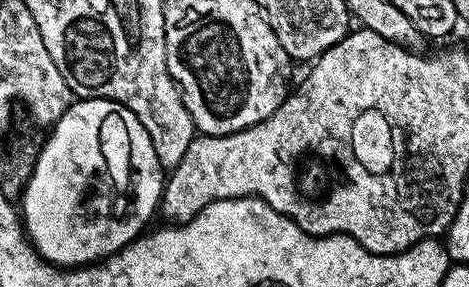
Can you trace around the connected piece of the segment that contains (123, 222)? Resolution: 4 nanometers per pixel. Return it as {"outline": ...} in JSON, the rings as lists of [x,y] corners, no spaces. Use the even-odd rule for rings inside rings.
{"outline":[[[79,99],[72,102],[71,108],[57,120],[50,128],[51,136],[47,139],[47,144],[43,148],[38,148],[37,154],[33,159],[31,175],[27,179],[27,185],[21,192],[23,199],[23,211],[21,207],[21,223],[25,228],[25,234],[34,247],[35,252],[46,259],[48,263],[54,263],[56,267],[70,269],[72,267],[86,267],[94,265],[102,260],[109,258],[110,255],[116,255],[118,251],[123,250],[128,243],[139,238],[143,227],[151,219],[151,214],[156,214],[163,197],[163,184],[165,182],[165,169],[157,161],[157,153],[153,153],[153,141],[149,133],[145,133],[145,125],[133,112],[125,105],[117,101],[108,99]]]}

